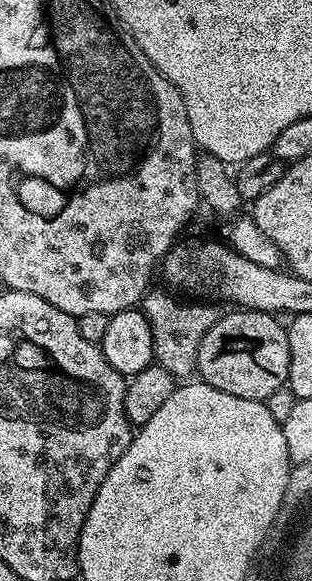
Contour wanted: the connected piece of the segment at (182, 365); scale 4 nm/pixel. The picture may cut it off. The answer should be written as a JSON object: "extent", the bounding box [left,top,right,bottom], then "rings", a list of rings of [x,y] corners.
{"extent":[141,289,221,380],"rings":[[[148,289],[141,303],[143,315],[149,320],[149,328],[153,332],[155,362],[177,380],[190,379],[197,370],[197,352],[201,348],[201,340],[205,340],[205,332],[209,332],[209,328],[213,328],[213,324],[221,317],[220,311],[215,311],[207,302],[182,302],[181,299],[174,298],[163,290],[155,289]]]}

